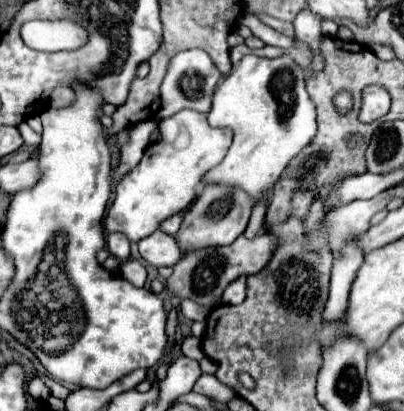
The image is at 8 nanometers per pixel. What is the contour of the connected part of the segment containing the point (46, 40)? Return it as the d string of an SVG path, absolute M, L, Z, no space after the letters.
M33 20L21 28L21 36L35 50L75 50L87 40L83 26L77 26L77 22Z

